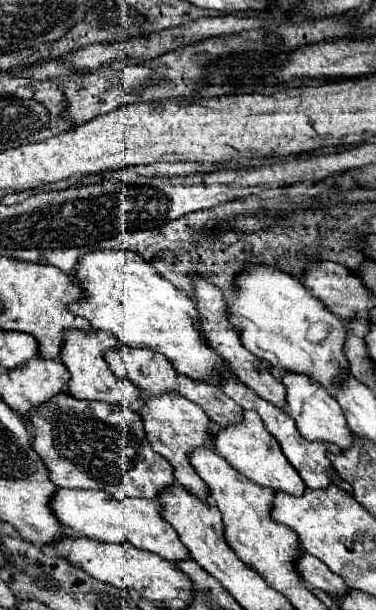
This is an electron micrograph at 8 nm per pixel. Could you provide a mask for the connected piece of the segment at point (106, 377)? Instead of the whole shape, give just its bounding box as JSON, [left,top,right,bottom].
[61,331,145,415]

